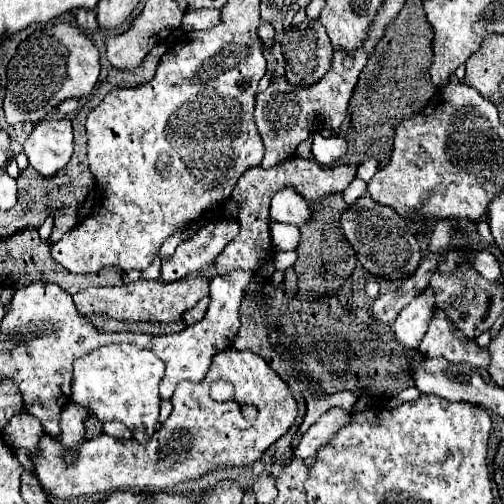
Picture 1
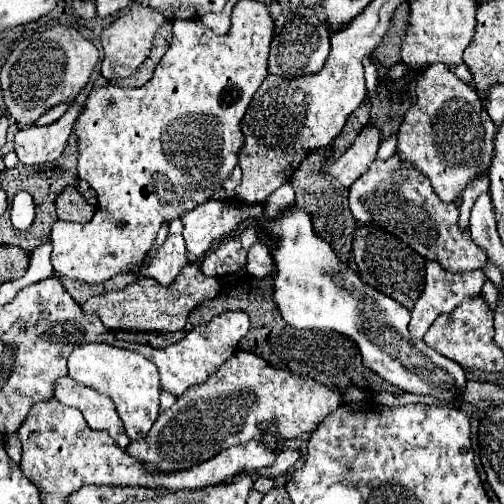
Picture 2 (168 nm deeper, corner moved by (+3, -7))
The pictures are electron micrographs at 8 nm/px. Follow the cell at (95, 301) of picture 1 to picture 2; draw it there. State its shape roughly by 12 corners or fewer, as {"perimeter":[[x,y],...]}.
{"perimeter":[[189,264],[163,288],[137,278],[81,308],[109,330],[177,332],[221,290]]}

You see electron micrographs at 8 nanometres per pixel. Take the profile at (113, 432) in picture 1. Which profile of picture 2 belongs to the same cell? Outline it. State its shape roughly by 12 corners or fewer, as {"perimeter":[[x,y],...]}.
{"perimeter":[[69,376],[57,380],[59,402],[79,408],[89,428],[109,432],[123,450],[125,434],[115,404]]}

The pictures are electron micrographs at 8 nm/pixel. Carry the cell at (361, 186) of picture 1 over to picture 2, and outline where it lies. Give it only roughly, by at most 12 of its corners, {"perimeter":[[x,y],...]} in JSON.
{"perimeter":[[397,154],[349,188],[351,214],[451,272],[485,266],[445,204]]}

